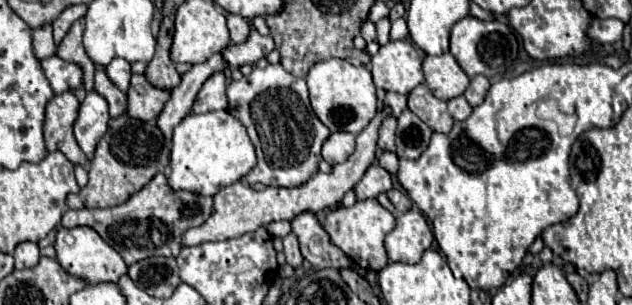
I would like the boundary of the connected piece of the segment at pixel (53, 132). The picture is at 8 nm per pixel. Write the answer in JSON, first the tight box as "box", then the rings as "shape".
{"box":[44,91,88,165],"shape":[[[66,91],[62,95],[56,95],[46,105],[46,119],[44,119],[44,141],[46,151],[62,151],[74,165],[86,165],[88,157],[78,147],[76,137],[72,133],[74,121],[78,119],[80,103],[74,97],[74,93]]]}

